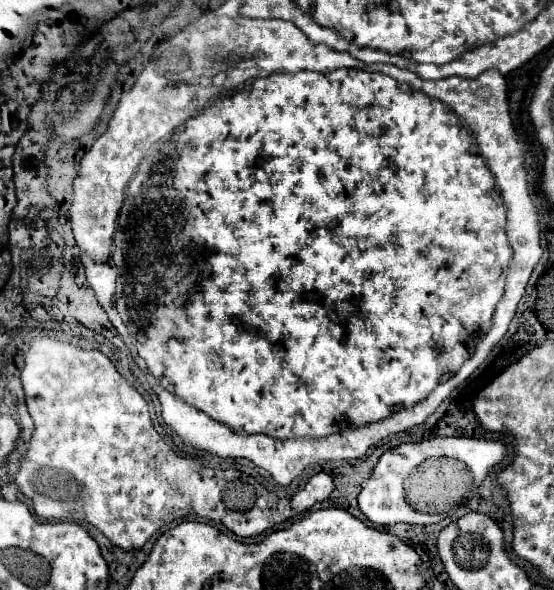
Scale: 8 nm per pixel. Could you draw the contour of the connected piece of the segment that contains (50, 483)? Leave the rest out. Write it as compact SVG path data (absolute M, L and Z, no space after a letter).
M34 337L26 351L22 385L36 431L28 455L16 475L18 489L34 501L38 517L88 521L124 551L140 549L158 529L162 529L162 525L190 515L222 523L238 537L254 537L278 523L302 515L312 505L328 499L334 491L332 477L328 473L316 473L292 499L280 499L254 477L236 469L210 469L192 457L176 455L152 427L144 397L128 385L112 361L96 349L84 351L52 337Z

